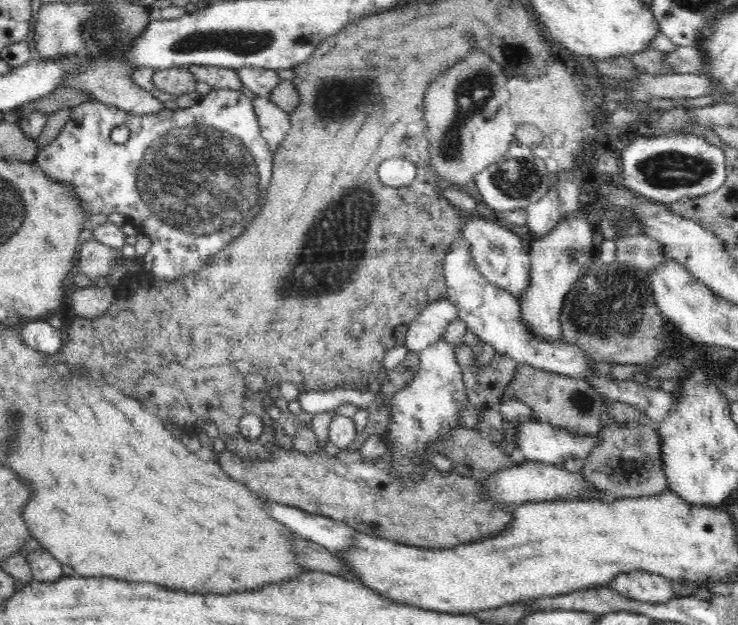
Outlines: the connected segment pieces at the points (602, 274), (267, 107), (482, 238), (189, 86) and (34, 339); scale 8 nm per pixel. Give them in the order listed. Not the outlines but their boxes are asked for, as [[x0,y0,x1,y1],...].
[[559,261,669,365],[251,97,291,152],[461,215,529,300],[152,67,198,97],[20,318,62,355]]

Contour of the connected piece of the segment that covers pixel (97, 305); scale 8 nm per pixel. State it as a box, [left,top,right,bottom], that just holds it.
[69,286,115,319]

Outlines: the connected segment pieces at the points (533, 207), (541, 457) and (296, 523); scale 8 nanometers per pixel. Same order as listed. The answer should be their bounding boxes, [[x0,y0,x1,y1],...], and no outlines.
[[525,183,561,241],[516,418,600,466],[266,501,356,553]]

